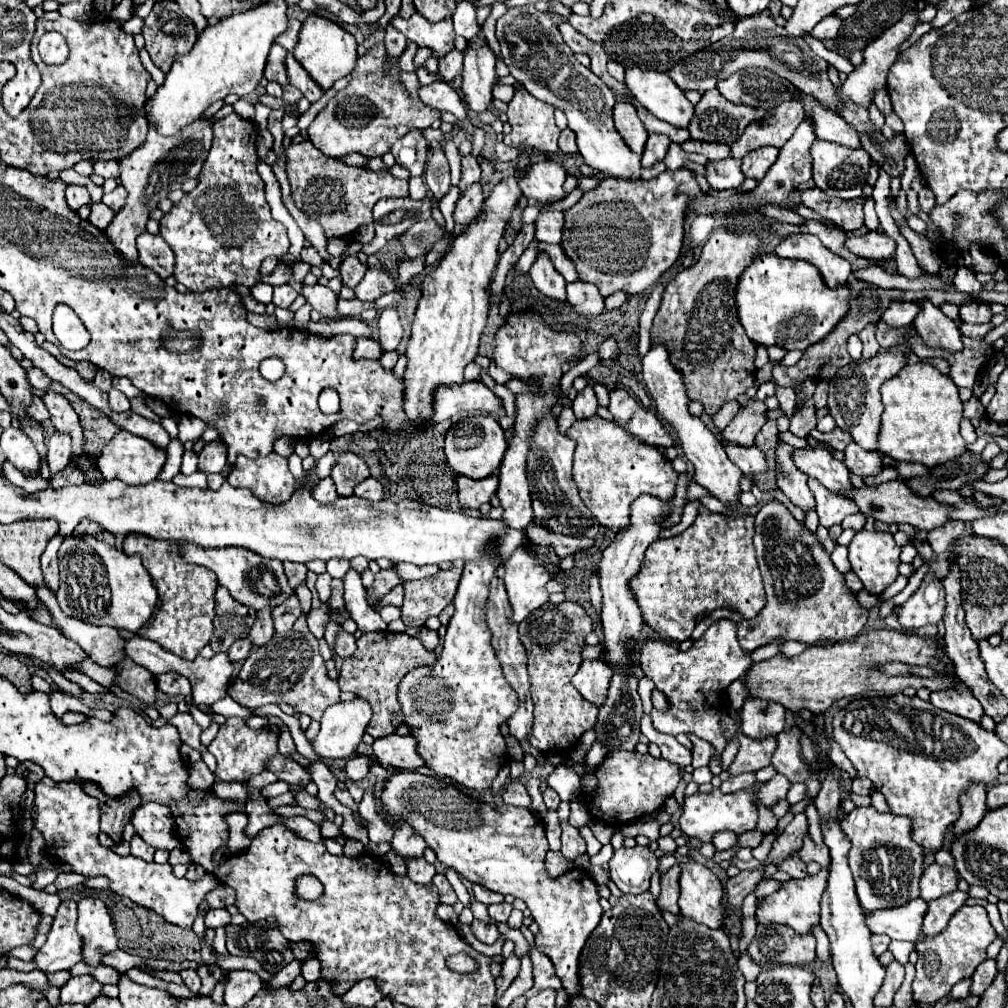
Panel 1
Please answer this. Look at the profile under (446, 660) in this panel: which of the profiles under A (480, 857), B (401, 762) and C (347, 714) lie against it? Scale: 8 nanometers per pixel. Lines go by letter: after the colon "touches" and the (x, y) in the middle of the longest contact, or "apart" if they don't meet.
A: touches (455, 783)
B: touches (416, 749)
C: apart

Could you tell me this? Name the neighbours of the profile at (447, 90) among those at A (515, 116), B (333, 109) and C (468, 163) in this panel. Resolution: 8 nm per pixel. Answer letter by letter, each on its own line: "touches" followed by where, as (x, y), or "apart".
A: apart
B: touches (424, 103)
C: apart

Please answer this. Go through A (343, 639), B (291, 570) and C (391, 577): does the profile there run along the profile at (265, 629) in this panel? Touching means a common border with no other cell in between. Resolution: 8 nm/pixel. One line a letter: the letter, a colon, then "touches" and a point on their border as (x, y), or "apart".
A: apart
B: apart
C: apart

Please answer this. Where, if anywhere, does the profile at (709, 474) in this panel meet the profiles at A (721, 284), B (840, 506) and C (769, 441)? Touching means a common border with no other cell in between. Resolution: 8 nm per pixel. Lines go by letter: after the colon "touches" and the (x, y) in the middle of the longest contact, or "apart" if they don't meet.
A: touches (676, 367)
B: apart
C: apart

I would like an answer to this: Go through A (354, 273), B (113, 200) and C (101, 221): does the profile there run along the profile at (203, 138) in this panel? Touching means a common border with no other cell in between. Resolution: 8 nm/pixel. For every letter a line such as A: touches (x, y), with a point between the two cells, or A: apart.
A: apart
B: touches (126, 195)
C: touches (110, 222)

